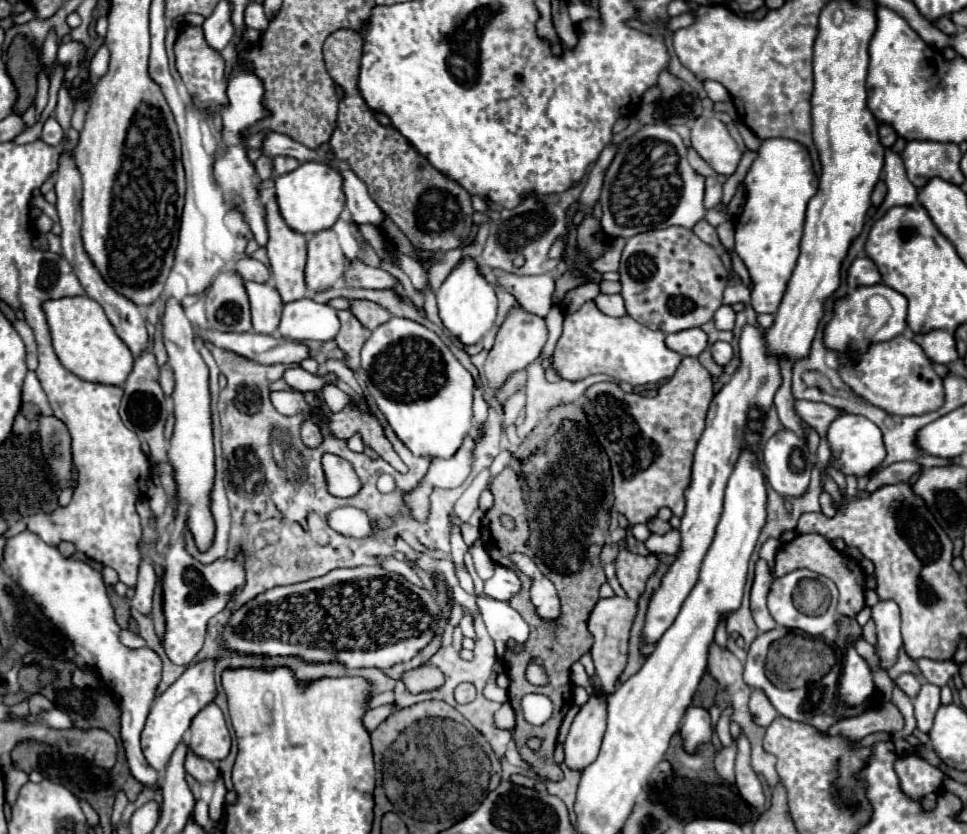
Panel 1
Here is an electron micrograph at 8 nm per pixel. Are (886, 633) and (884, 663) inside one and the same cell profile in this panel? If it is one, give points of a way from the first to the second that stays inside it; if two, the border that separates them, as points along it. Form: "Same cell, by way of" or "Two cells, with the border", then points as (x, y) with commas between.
Same cell, by way of (890, 647)

